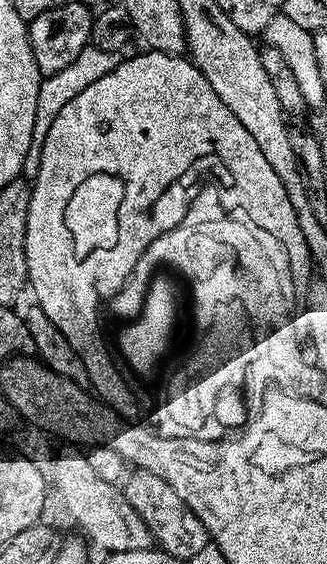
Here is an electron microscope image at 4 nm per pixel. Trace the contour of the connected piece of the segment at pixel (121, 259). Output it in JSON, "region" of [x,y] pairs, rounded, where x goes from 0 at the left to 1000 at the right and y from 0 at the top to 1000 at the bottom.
{"region":[[[462,87],[443,94],[416,96],[407,103],[385,105],[382,110],[379,105],[358,108],[349,122],[324,135],[312,135],[312,142],[287,142],[287,149],[275,149],[275,156],[239,163],[239,170],[226,170],[226,177],[214,177],[214,184],[202,184],[202,191],[190,191],[190,199],[177,199],[165,206],[165,220],[153,220],[153,234],[141,234],[141,248],[128,255],[128,291],[116,298],[116,312],[98,323],[86,402],[73,420],[86,505],[92,521],[110,527],[101,528],[107,541],[122,543],[128,553],[141,553],[141,560],[153,560],[153,567],[171,576],[177,589],[190,589],[190,596],[202,596],[208,608],[229,617],[269,661],[272,679],[284,686],[294,683],[297,693],[291,691],[291,697],[321,715],[352,722],[370,736],[376,736],[373,732],[398,732],[413,723],[416,713],[404,707],[401,695],[379,686],[376,674],[343,665],[355,649],[343,644],[339,631],[330,629],[333,615],[324,606],[294,606],[294,521],[321,521],[333,530],[355,525],[355,520],[376,511],[379,498],[413,479],[422,479],[428,457],[446,447],[446,440],[459,440],[459,433],[471,433],[471,426],[483,426],[483,418],[520,411],[532,401],[554,399],[566,392],[566,379],[575,378],[569,326],[587,323],[587,294],[593,294],[587,280],[612,280],[612,266],[661,266],[661,280],[685,280],[685,309],[716,305],[709,337],[722,344],[722,353],[755,362],[758,379],[774,379],[783,394],[798,395],[795,408],[810,408],[813,413],[835,418],[899,418],[905,422],[911,404],[911,383],[899,376],[899,369],[887,369],[887,355],[875,348],[875,333],[862,326],[862,319],[850,319],[838,298],[826,298],[823,287],[813,285],[813,277],[801,277],[801,262],[789,262],[777,241],[765,241],[765,234],[752,234],[752,227],[740,227],[728,206],[716,206],[716,199],[667,174],[667,165],[654,163],[654,156],[642,152],[642,144],[633,142],[621,128],[590,108],[563,99],[498,96],[495,90]]]}

